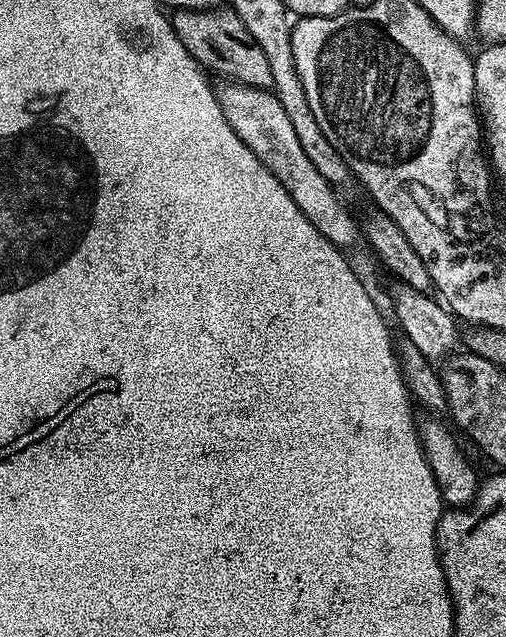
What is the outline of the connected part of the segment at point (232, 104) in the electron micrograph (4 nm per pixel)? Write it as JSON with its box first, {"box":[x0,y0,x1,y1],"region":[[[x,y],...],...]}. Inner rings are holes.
{"box":[216,81,361,249],"region":[[[229,81],[224,85],[225,88],[216,92],[217,100],[223,109],[223,117],[227,117],[227,125],[235,129],[239,141],[243,141],[243,145],[247,145],[247,149],[251,149],[251,153],[255,153],[255,157],[267,165],[267,169],[287,189],[299,209],[303,210],[304,216],[329,241],[342,249],[348,249],[357,239],[359,241],[361,234],[358,222],[354,222],[339,204],[334,186],[308,160],[277,96],[266,88],[248,87],[245,83]]]}

